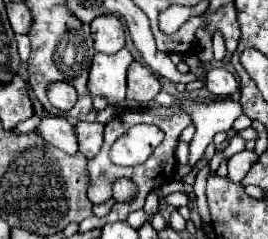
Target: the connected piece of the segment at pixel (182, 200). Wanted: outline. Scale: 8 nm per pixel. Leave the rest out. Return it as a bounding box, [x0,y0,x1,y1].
[161,192,189,208]

